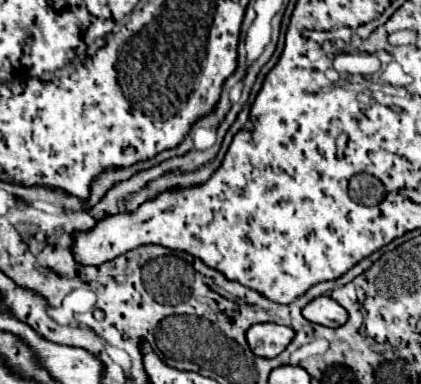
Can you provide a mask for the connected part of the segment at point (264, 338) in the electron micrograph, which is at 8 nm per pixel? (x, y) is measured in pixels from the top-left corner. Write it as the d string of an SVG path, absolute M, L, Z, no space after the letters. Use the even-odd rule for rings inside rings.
M259 323L247 331L247 343L259 357L277 357L293 341L295 331L277 323Z

